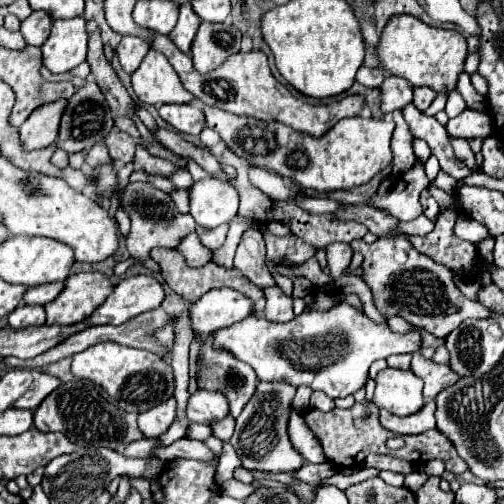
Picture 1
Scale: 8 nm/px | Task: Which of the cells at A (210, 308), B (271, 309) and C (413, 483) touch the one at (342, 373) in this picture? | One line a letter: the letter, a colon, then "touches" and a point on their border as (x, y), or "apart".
A: touches (233, 323)
B: touches (276, 321)
C: apart

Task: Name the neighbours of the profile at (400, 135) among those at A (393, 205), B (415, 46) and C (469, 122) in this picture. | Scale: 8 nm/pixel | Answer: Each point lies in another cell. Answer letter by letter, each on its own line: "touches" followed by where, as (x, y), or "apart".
A: touches (406, 171)
B: apart
C: apart

